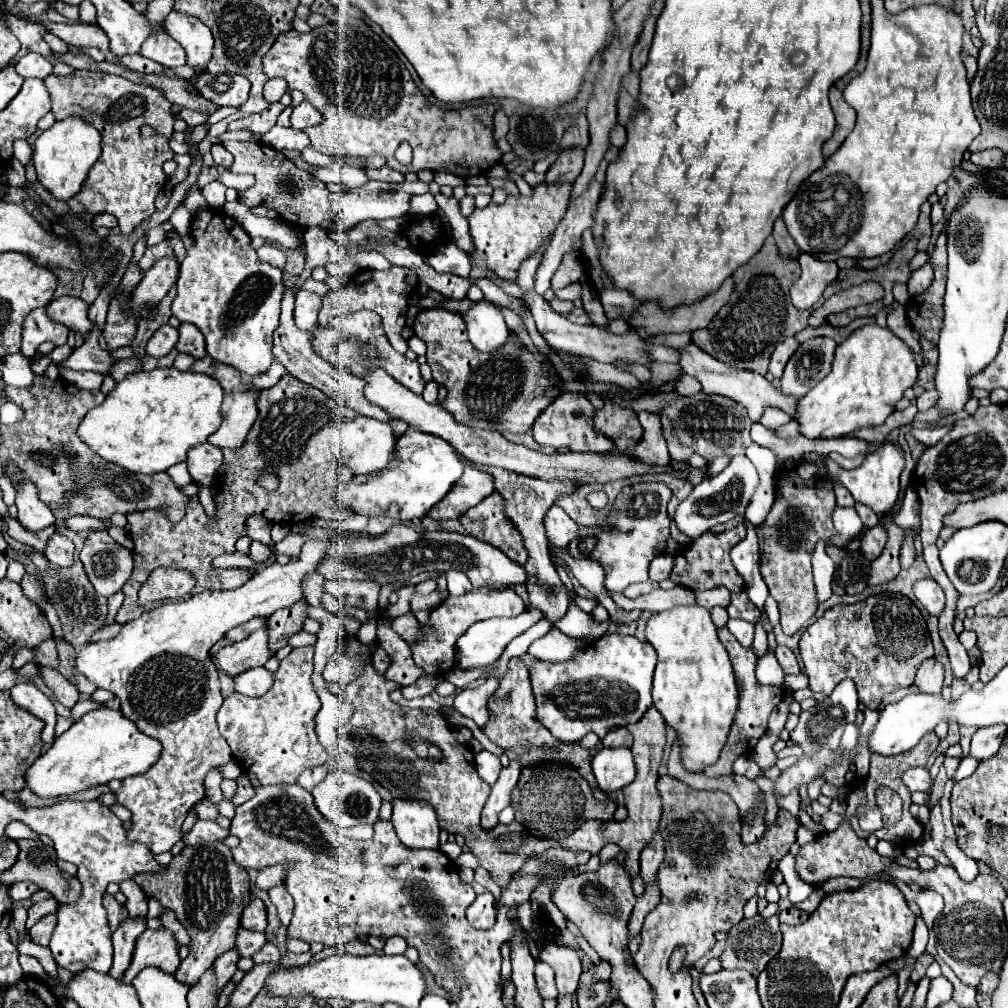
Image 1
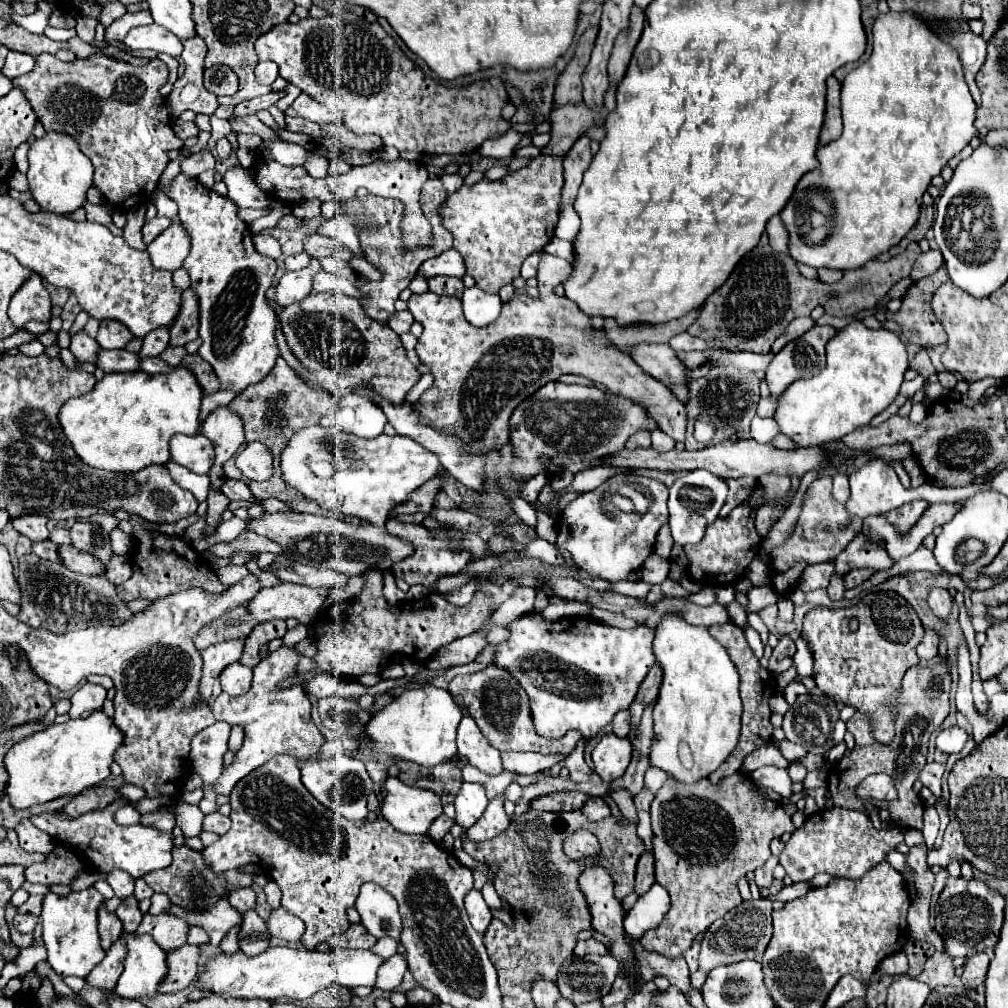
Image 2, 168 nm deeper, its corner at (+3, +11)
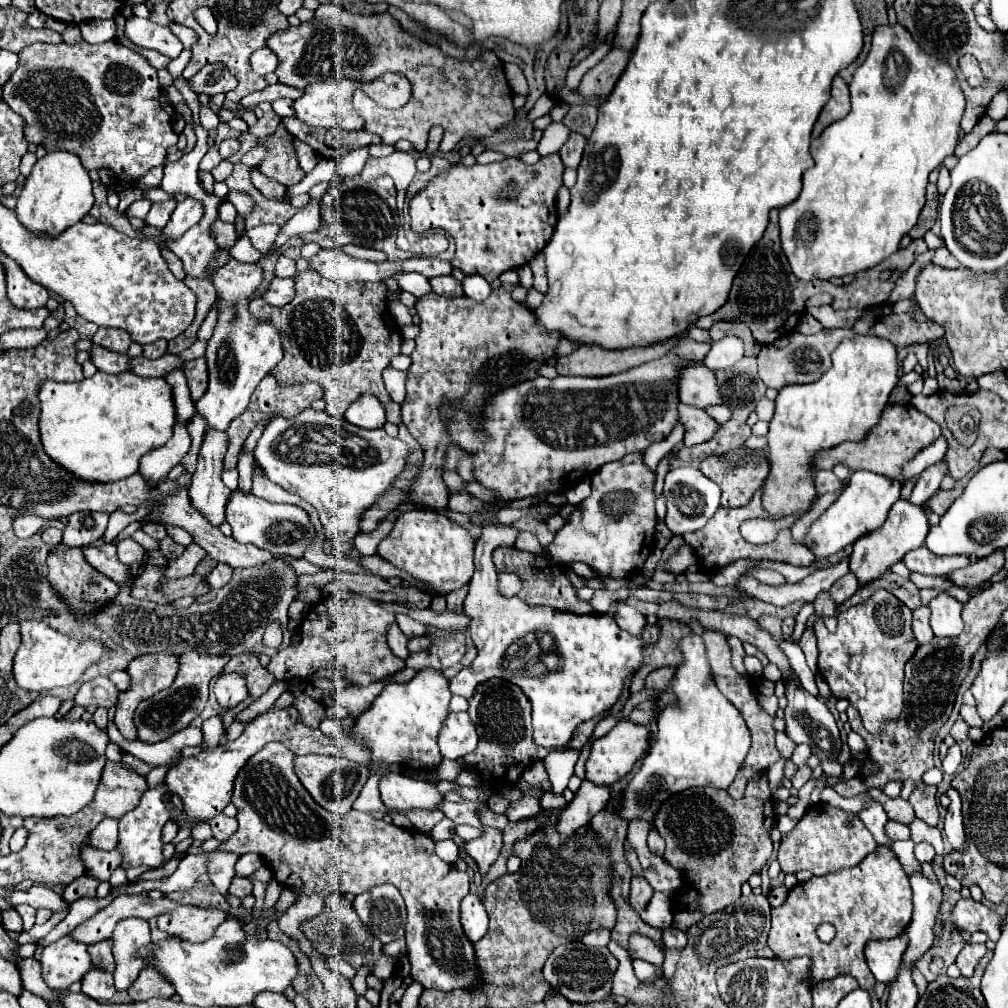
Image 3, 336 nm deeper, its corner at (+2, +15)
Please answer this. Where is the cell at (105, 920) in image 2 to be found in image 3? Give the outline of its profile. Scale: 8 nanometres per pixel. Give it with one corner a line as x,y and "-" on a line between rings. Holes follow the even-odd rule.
113,939
89,945
89,953
91,953
93,965
101,967
101,969
107,969
107,971
113,971
115,969
115,959
113,959
111,949
113,949

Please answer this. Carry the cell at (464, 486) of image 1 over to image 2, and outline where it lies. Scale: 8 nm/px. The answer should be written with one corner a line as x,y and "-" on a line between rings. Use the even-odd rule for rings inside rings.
432,477
430,481
426,481
426,485
422,485
422,489
414,491
414,495
410,495
410,501
404,501
402,505
398,505
394,509
394,513
390,513
390,517
396,515
404,515
404,513
430,513
432,511
432,499
436,497
436,493
442,489
442,481
440,477

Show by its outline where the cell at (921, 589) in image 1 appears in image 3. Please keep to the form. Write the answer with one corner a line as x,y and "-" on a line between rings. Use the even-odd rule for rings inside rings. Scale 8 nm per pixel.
941,591
929,603
931,609
931,629
935,637
955,637
963,629
961,603
947,591

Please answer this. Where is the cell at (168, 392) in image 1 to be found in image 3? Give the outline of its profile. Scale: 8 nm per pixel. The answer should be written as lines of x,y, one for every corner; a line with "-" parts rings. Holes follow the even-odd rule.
97,371
93,377
83,379
81,383
55,383
45,381
41,391
41,437
43,447
51,459
67,467
73,475
85,481
117,481
139,471
139,461
151,449
165,445
173,435
173,425
177,423
177,411
173,401
173,389
163,377
139,377
131,371
109,375

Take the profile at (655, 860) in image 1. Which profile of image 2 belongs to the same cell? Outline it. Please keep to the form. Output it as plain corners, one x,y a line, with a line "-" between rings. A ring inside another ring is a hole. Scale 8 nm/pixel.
644,853
638,859
636,865
636,885
634,885
634,893
636,895
644,895
654,883
654,855
652,853

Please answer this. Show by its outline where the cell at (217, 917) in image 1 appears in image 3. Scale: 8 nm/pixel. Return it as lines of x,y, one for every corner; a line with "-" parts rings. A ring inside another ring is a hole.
143,969
143,973
139,975
139,979
135,981
135,985
131,985
129,995
133,997
133,1001
147,1001
153,997
171,997
175,993
175,987
169,983
169,979
165,979
159,969

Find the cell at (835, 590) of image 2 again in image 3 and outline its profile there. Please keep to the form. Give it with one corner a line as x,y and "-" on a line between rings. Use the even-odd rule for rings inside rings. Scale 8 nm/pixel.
827,591
817,595
817,599
815,599
815,613
817,613
817,617
831,617
831,615
835,615
835,601
831,599
831,595

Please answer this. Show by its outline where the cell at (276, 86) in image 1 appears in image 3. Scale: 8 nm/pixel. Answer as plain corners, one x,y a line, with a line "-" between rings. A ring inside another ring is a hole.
263,47
251,55
251,67
255,73
265,77
277,69
277,57
269,47

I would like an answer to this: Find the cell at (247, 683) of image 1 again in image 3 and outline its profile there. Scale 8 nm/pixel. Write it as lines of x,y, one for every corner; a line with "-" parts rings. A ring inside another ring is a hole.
221,673
213,687
219,705
235,707
247,697
247,683
245,677
239,673

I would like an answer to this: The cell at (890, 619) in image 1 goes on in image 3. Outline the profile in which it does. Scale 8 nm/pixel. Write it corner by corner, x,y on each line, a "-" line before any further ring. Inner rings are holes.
879,589
865,603
841,611
837,619
839,625
835,633
829,633
821,619
817,619
813,625
819,645
819,673
831,689
831,697
847,699
859,711
865,729
869,733
879,735
883,731
883,725
889,721
897,721
899,713
903,711
903,667
917,651
917,643
911,629
913,613
895,595
885,589

